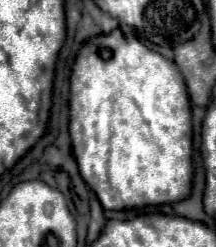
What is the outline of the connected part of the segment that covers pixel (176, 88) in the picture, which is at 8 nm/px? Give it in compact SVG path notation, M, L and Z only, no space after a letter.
M117 28L109 34L101 34L85 42L85 46L79 50L75 58L69 82L71 82L69 134L71 134L73 154L79 164L79 172L83 180L97 194L99 202L105 200L104 209L125 210L155 206L155 204L171 204L189 196L191 174L193 174L191 170L191 138L193 138L191 102L185 88L185 80L173 60L167 60L165 56L149 50L139 38L135 36L128 38Z

